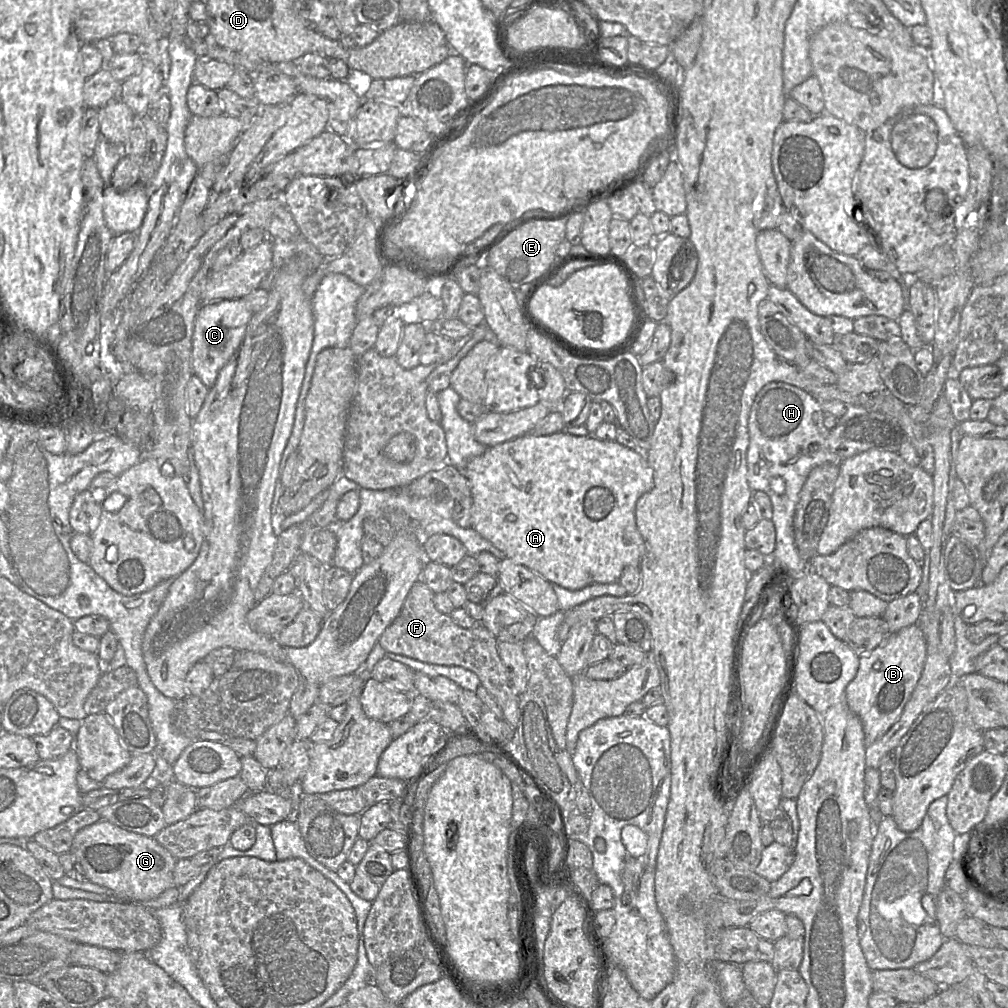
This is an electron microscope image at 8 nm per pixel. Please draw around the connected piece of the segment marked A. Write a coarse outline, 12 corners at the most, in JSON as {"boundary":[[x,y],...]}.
{"boundary":[[527,433],[460,471],[471,528],[575,591],[645,543],[645,453]]}

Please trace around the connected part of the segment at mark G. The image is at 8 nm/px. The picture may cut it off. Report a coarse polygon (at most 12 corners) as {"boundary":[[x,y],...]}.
{"boundary":[[107,820],[70,853],[121,900],[176,887],[177,859],[154,837]]}

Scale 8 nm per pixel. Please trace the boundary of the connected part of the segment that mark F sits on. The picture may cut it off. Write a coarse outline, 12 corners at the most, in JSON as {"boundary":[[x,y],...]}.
{"boundary":[[418,579],[377,643],[472,671],[516,729],[519,696],[481,624],[462,628]]}

